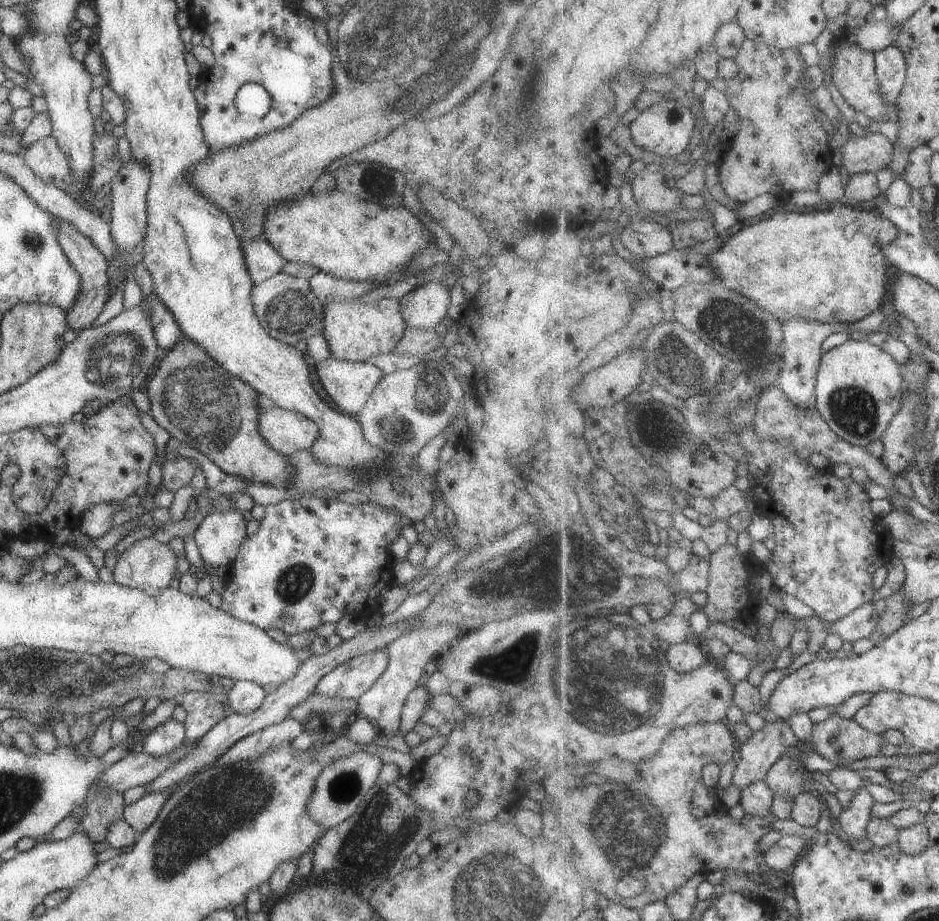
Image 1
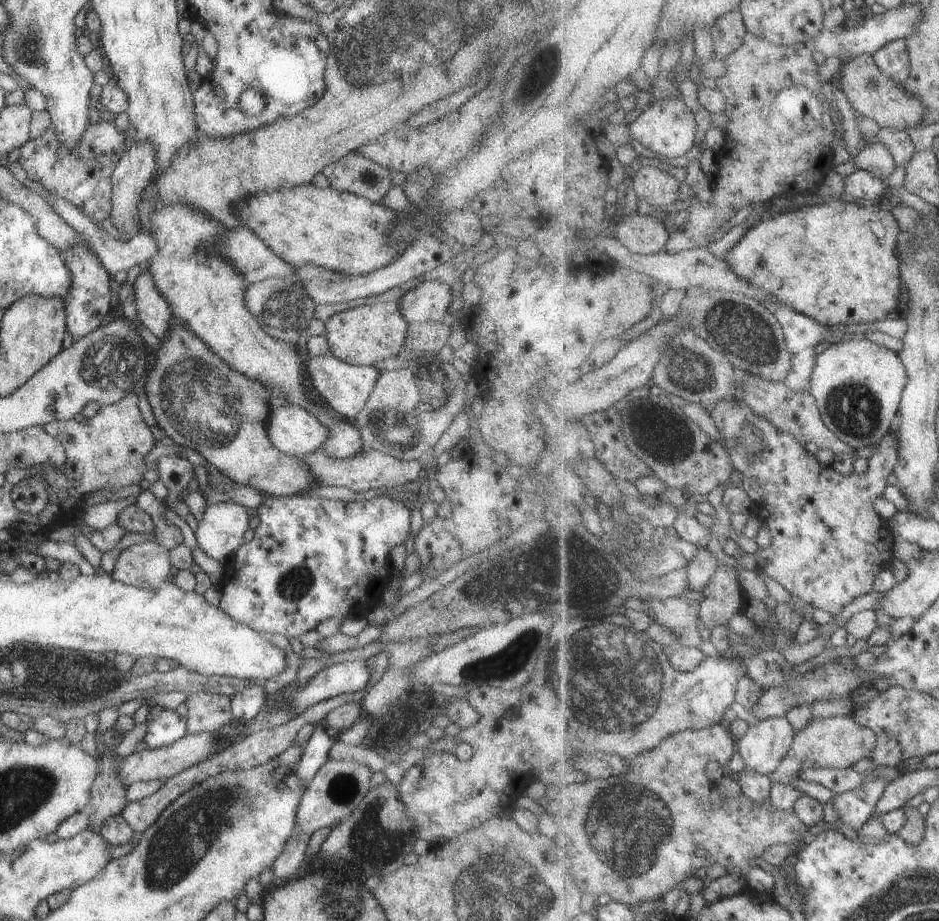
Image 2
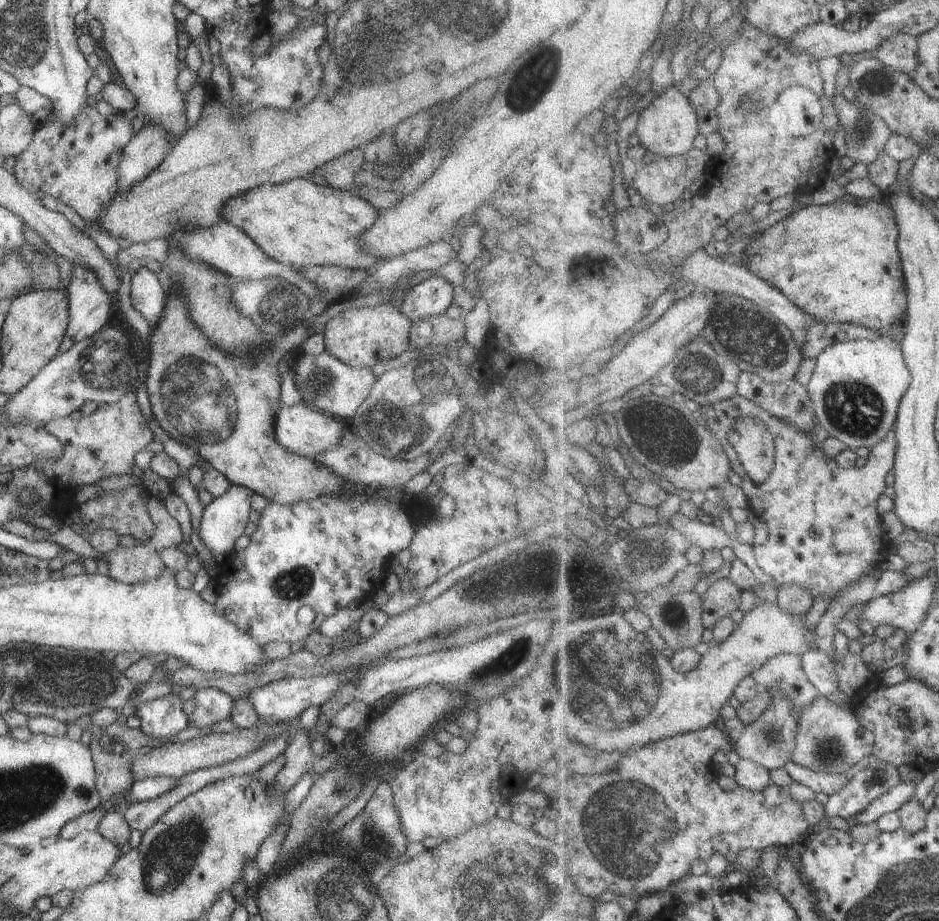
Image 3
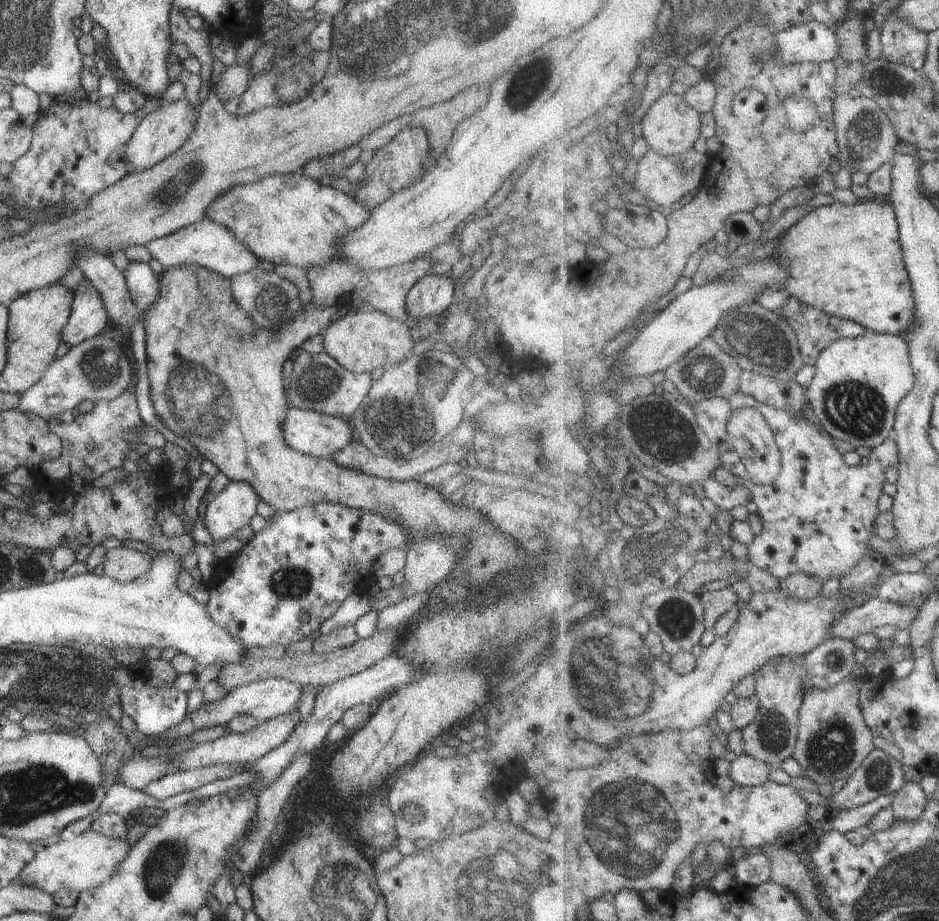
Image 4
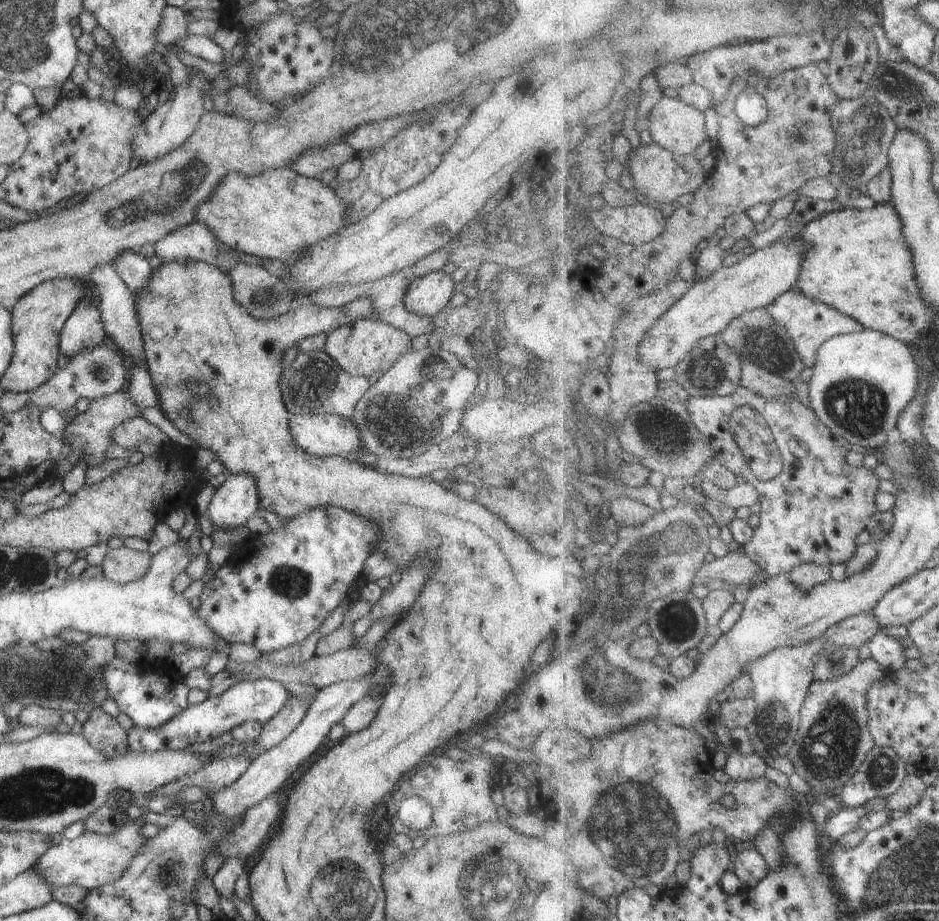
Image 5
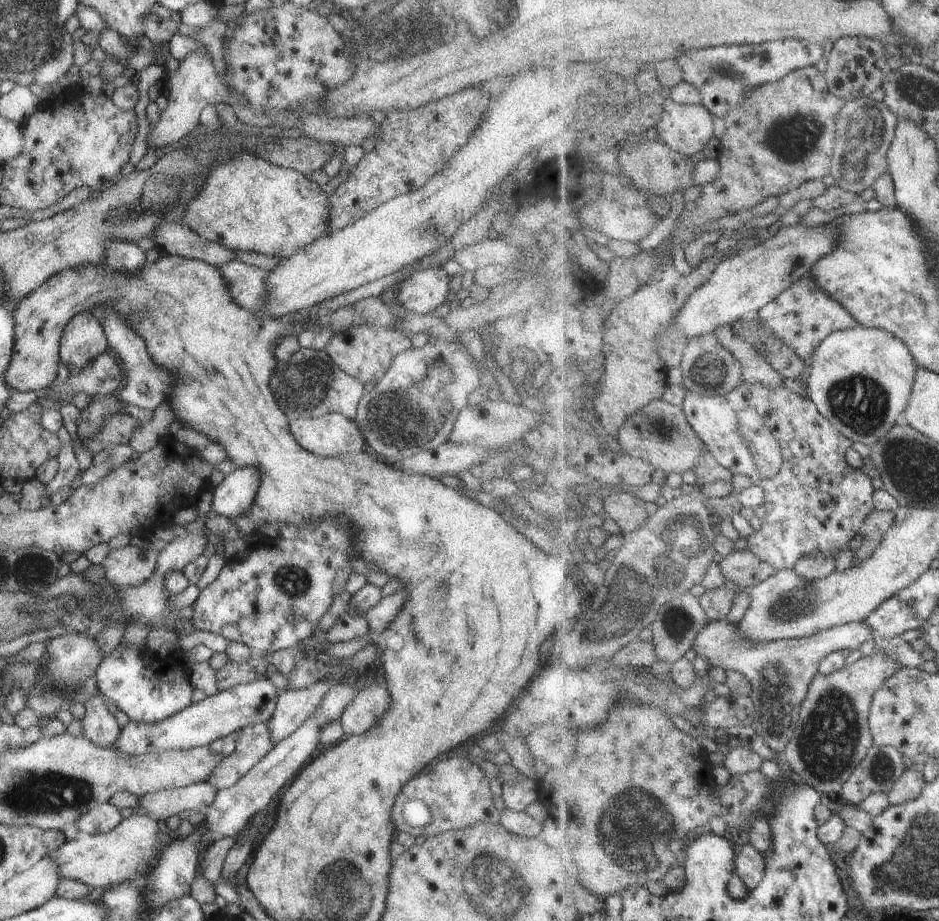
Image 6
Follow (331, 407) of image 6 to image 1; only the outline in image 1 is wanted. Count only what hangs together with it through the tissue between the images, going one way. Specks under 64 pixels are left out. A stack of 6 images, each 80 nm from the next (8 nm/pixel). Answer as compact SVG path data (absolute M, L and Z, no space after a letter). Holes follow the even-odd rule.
M330 356L327 359L311 363L316 367L316 374L330 398L334 400L340 410L344 410L352 417L356 417L360 413L376 384L385 376L380 368L376 368L369 362L343 361Z

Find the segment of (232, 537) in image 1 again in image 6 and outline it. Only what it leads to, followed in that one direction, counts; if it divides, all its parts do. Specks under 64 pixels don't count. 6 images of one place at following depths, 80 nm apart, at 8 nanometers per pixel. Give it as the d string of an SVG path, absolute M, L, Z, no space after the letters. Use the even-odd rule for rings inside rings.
M255 466L236 467L211 489L211 513L218 518L244 518L254 499L258 498L260 483L261 472Z

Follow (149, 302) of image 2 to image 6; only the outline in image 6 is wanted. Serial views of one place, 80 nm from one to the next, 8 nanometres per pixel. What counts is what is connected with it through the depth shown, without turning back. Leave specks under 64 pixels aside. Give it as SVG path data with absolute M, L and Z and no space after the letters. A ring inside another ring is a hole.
M124 239L108 240L105 244L107 264L114 272L127 275L135 273L146 264L145 252L138 247L138 243Z

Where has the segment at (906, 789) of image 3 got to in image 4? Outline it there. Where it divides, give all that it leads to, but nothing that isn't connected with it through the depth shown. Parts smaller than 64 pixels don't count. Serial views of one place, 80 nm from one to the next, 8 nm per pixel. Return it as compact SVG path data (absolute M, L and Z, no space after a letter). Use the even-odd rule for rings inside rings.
M882 796L864 806L832 813L833 828L847 835L860 827L866 827L881 810L892 807L894 799L895 796Z

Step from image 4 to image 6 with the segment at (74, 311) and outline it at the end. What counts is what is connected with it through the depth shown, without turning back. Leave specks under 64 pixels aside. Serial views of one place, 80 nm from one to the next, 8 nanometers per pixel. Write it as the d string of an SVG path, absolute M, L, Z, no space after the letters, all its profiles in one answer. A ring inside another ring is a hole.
M84 311L73 316L64 327L59 355L71 373L78 373L108 348L102 324Z

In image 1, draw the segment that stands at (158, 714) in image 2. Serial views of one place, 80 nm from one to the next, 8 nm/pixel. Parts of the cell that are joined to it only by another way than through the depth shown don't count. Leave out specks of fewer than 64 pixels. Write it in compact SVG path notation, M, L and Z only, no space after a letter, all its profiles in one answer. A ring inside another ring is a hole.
M170 717L147 734L143 740L143 752L158 758L171 753L184 740L185 724Z

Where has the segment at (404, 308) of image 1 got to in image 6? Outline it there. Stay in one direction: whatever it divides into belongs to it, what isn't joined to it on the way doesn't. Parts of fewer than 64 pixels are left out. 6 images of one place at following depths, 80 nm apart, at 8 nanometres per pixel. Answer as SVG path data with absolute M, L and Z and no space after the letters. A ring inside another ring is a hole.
M442 266L428 267L408 275L395 286L395 300L407 311L429 315L446 302L451 277Z

